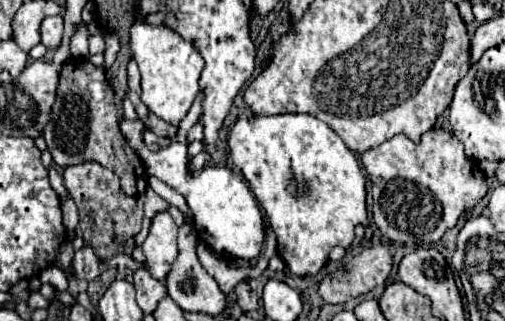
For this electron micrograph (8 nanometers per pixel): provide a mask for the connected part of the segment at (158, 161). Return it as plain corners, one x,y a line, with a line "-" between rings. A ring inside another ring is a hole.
202,90
196,96
190,112
180,120
176,134
172,136
170,144
164,150
158,150
158,152
148,150
148,146
142,140
142,132
144,132
142,122
122,120
120,130
122,130
124,138
128,140
128,144
142,158
148,174
154,174
156,178
160,178
164,184
168,184
170,188
174,188
176,192
180,192
186,198
190,210
194,212
194,228
198,232
200,242
204,242
208,248
212,248
222,258
252,260
252,258
258,258
266,234
264,234
262,210
260,210
258,200
254,198
252,190
246,186
244,178
240,174
234,174
230,168
220,168
220,166
204,168
202,178
194,178
187,172
188,149
185,136
186,132
198,122
200,114
202,114
204,98
206,98
206,92

